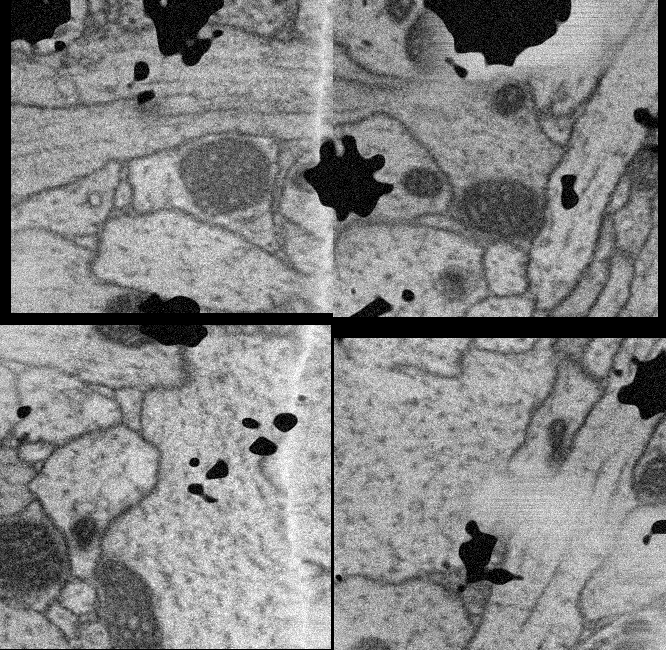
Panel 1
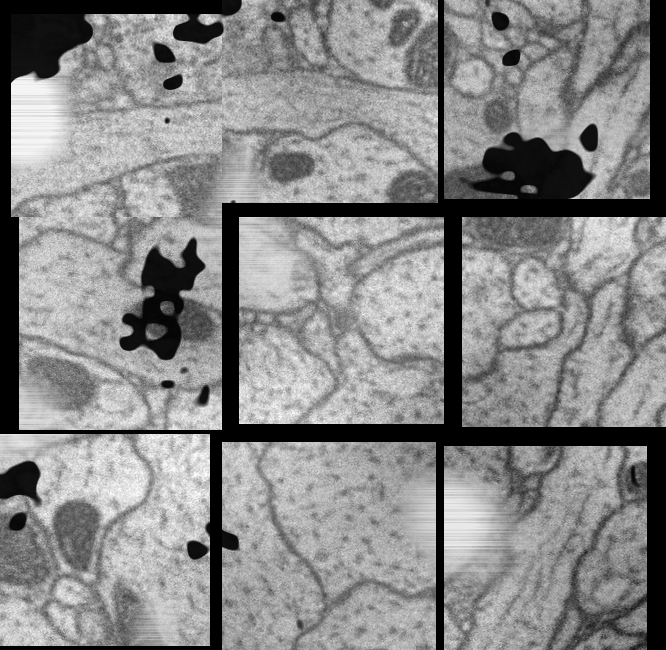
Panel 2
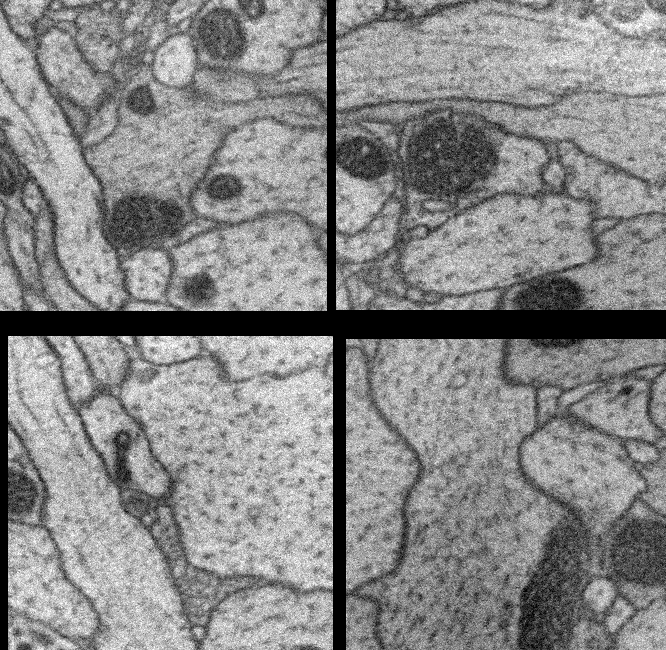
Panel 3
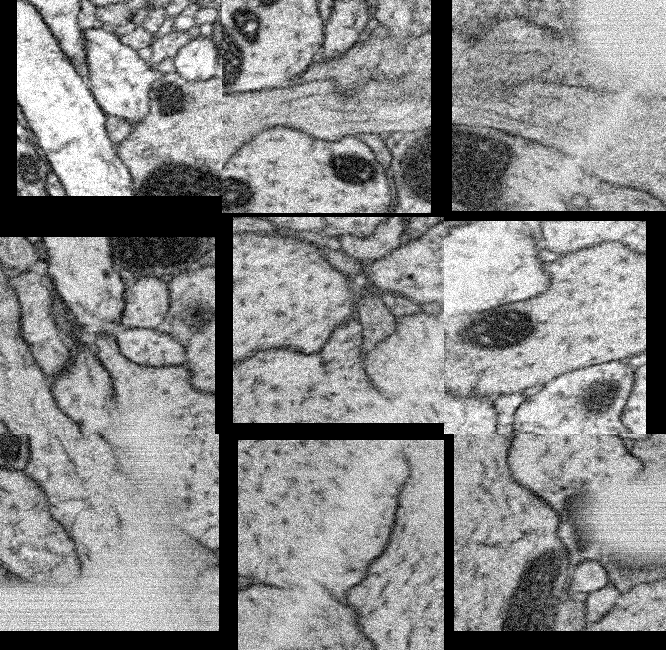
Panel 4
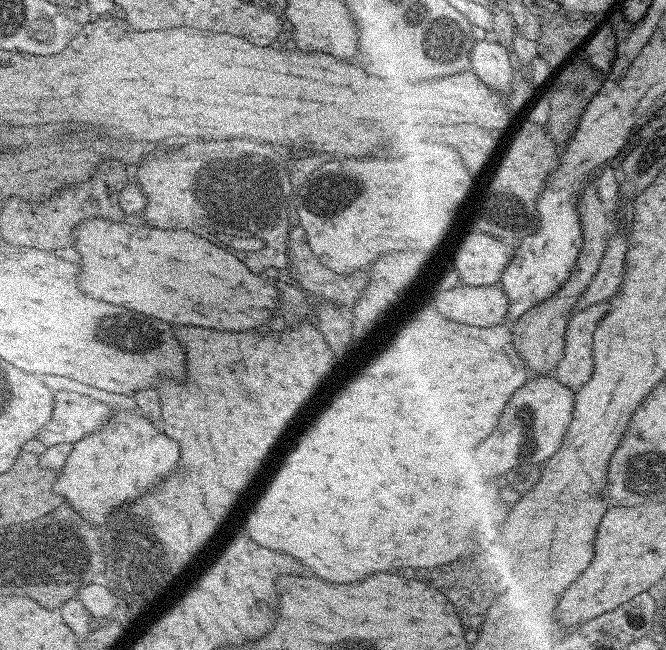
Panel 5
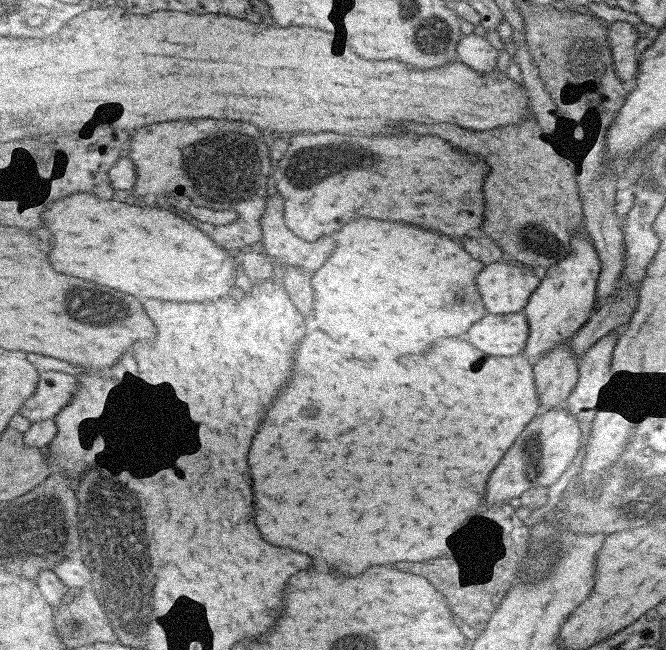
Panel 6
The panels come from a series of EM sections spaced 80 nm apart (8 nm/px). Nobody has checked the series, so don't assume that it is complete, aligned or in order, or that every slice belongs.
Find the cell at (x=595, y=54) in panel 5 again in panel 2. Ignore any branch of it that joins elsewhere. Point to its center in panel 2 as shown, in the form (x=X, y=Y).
(x=544, y=107)

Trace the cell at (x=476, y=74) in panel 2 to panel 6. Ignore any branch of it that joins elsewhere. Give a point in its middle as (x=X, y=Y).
(x=477, y=52)

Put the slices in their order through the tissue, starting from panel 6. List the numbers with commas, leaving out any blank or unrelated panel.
6, 5, 3, 1, 4, 2

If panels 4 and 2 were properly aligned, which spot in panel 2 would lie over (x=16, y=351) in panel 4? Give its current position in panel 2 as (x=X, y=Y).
(x=663, y=330)

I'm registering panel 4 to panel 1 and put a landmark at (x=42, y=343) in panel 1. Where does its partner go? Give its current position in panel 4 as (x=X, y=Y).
(x=597, y=343)

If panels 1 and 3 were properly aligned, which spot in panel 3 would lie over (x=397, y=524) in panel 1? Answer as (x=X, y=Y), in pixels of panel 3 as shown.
(x=275, y=533)

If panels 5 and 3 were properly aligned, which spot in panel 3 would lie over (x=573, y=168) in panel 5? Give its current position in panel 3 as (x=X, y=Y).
(x=67, y=176)

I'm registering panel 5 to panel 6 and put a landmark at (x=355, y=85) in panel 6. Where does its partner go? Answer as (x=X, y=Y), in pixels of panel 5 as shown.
(x=376, y=106)

